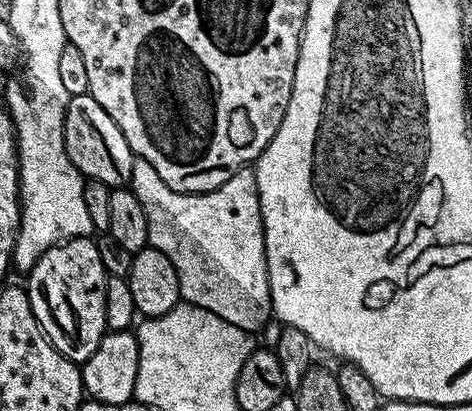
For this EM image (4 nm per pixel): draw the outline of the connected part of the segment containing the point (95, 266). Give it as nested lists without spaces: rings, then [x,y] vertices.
[[[74,237],[70,241],[50,247],[38,259],[38,263],[27,274],[26,288],[30,307],[34,311],[34,319],[40,329],[59,353],[66,355],[71,361],[82,363],[98,347],[106,332],[106,287],[109,270],[104,270],[104,261],[100,258],[100,249],[88,237]]]

